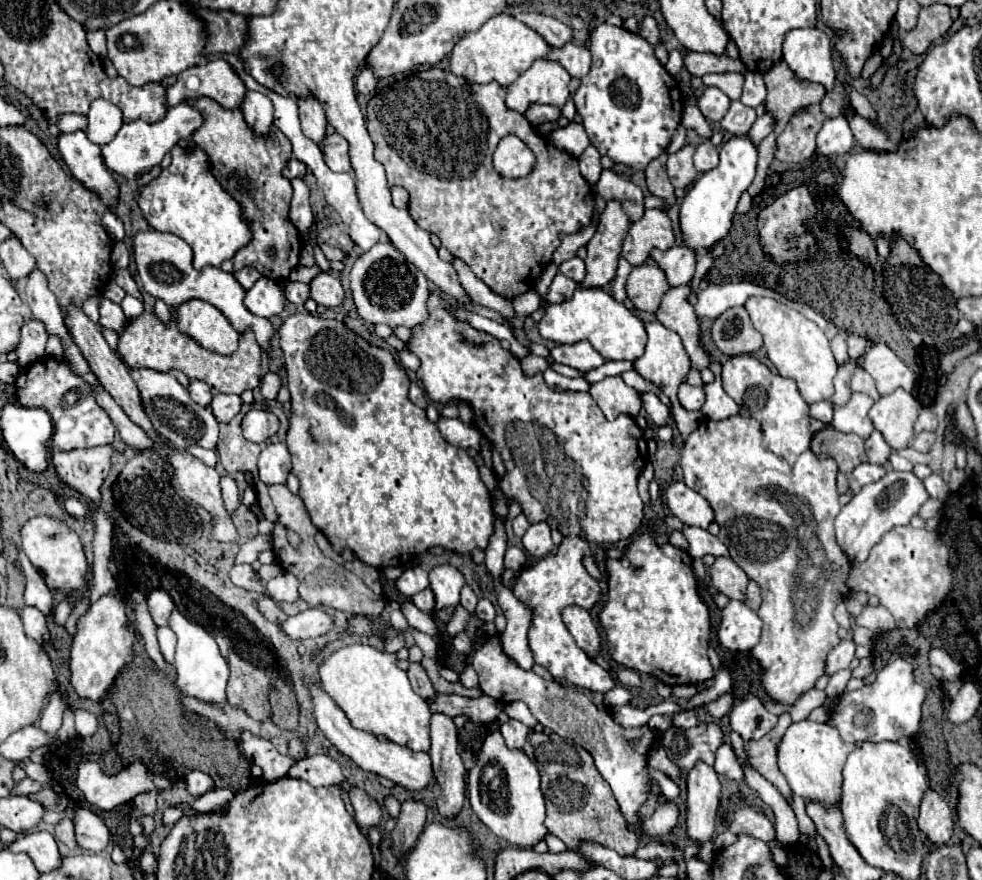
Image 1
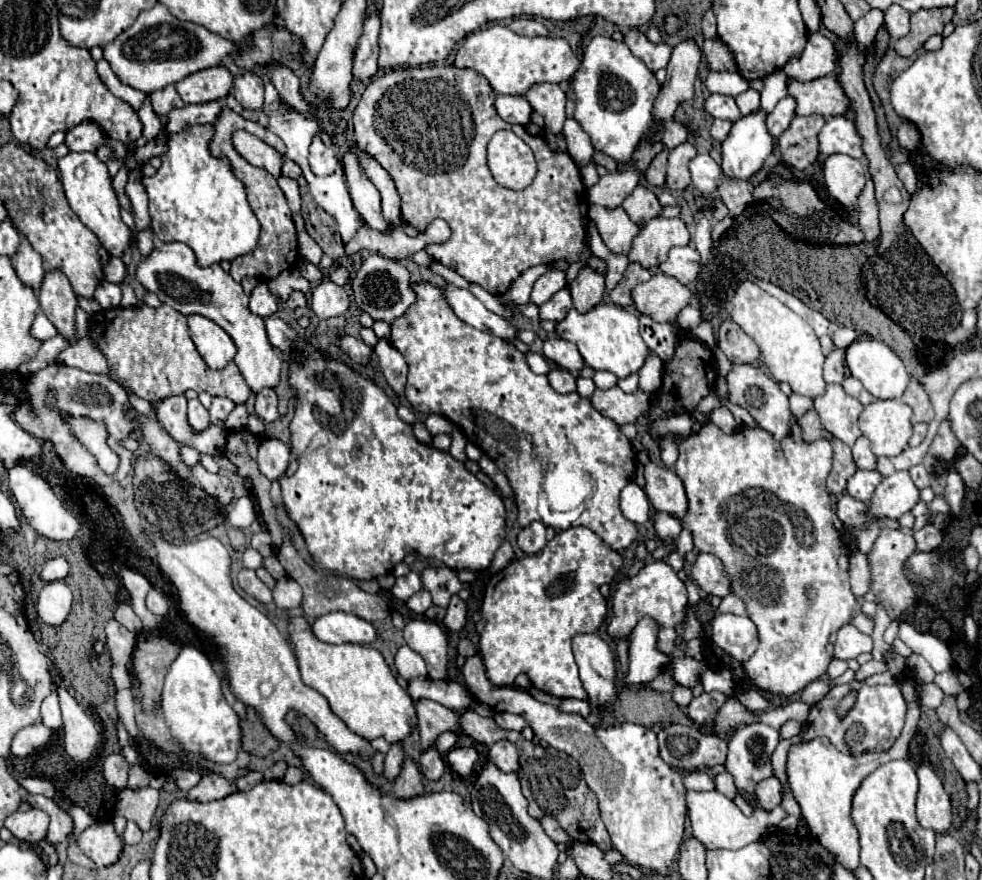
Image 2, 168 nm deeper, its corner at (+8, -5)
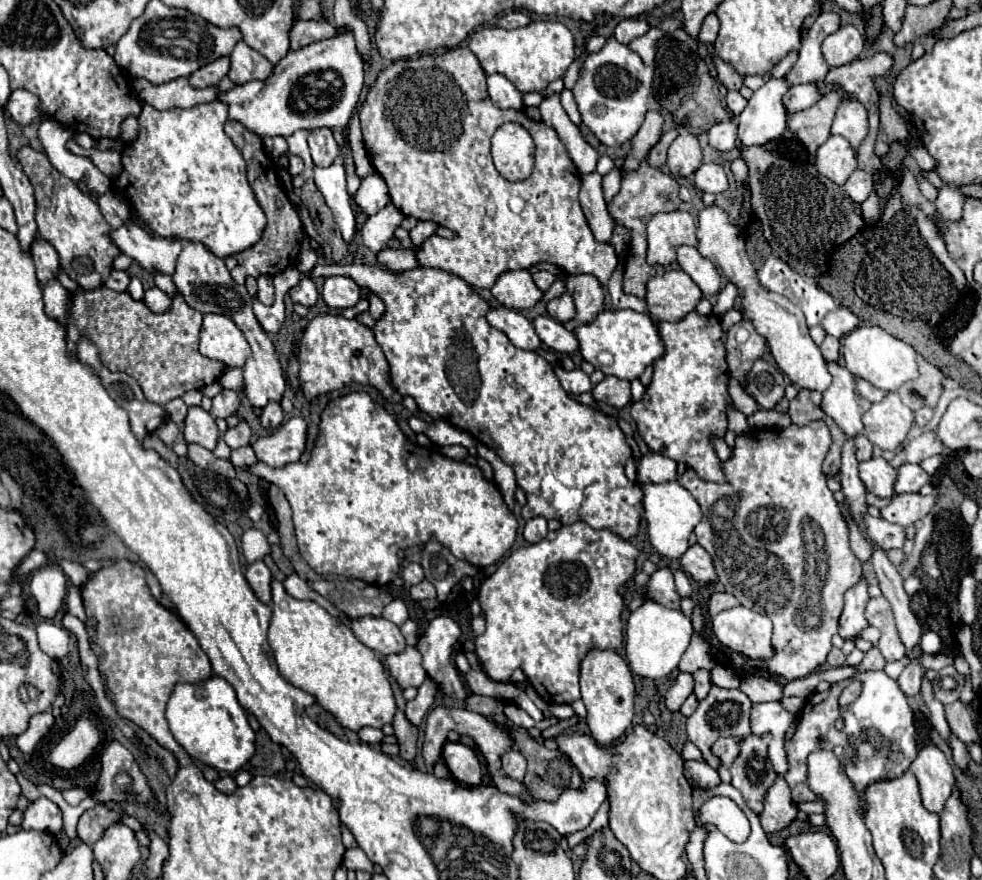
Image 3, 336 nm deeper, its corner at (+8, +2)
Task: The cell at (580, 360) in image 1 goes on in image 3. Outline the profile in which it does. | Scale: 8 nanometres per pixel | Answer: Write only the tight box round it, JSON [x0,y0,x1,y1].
[533,316,579,354]

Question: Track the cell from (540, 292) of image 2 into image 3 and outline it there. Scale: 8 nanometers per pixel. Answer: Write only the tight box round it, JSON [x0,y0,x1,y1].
[533,270,555,292]

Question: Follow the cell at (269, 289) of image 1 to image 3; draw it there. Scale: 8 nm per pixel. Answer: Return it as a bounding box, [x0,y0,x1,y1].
[257,276,275,306]

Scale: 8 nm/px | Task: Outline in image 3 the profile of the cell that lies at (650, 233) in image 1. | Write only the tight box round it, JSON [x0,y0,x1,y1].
[647,210,697,266]

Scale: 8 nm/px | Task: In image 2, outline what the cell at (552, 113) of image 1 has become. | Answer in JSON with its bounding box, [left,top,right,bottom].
[495,95,531,125]

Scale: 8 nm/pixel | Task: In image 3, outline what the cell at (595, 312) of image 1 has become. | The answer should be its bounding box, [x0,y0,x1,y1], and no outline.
[573,310,665,380]

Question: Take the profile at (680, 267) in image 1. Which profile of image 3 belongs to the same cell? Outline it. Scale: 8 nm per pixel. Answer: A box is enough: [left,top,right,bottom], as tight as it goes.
[677,246,721,296]

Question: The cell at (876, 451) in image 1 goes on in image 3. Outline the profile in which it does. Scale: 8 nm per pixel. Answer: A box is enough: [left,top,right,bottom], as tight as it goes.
[855,434,873,462]

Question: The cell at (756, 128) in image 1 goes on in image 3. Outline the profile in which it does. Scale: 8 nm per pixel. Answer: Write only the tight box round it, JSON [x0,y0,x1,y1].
[785,84,835,114]

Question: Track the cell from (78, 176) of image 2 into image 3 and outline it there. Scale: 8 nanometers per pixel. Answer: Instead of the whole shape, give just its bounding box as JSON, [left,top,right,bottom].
[109,222,183,274]

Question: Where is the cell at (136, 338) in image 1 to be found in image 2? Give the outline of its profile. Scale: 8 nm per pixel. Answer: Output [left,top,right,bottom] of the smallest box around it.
[87,303,251,403]

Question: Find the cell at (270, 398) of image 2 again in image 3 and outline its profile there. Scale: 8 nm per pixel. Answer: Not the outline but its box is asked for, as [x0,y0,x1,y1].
[261,402,283,428]

